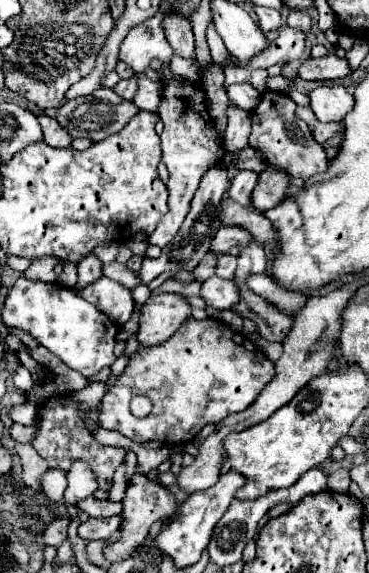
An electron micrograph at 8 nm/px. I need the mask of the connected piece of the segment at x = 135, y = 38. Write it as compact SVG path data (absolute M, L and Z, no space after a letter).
M153 16L149 22L129 30L119 46L119 60L125 62L133 72L149 70L153 58L161 58L169 64L173 48L165 42L165 32L161 30L161 16Z

